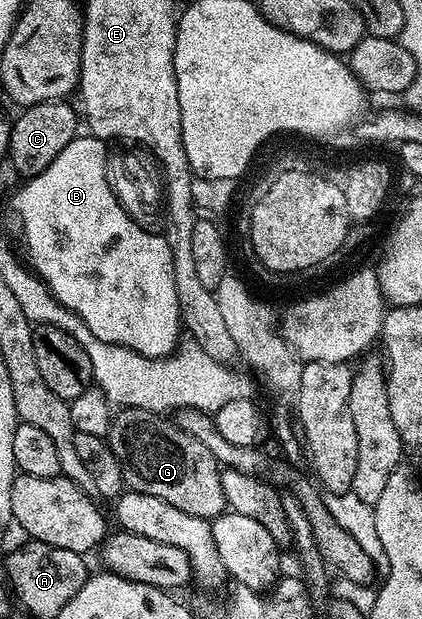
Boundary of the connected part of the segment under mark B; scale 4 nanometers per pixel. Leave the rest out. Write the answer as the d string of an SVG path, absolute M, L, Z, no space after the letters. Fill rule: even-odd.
M82 135L75 137L72 143L68 143L68 147L64 147L64 151L60 151L60 155L56 155L56 159L52 159L52 163L43 173L31 177L25 182L26 190L24 190L25 185L21 190L21 193L23 192L22 229L26 232L26 249L30 252L31 262L29 261L29 264L32 266L33 272L41 277L43 283L49 285L50 289L54 292L54 298L64 307L71 309L85 323L88 331L92 335L96 335L96 339L100 339L104 343L123 345L145 357L169 356L179 344L179 342L177 343L178 331L180 333L176 285L173 283L172 253L163 247L162 241L147 239L146 233L132 231L132 227L128 223L124 223L126 217L121 217L114 210L114 201L108 199L106 184L100 183L100 177L104 174L104 169L100 165L100 149L103 147L103 142L97 139L85 141L84 137Z

